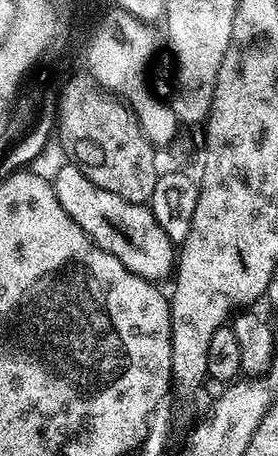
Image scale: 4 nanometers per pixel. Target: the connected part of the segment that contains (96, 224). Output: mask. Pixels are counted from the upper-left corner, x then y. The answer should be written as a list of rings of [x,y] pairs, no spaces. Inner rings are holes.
[[[65,164],[52,173],[52,184],[60,207],[68,211],[70,218],[87,233],[95,245],[108,251],[108,255],[116,255],[116,259],[120,259],[120,263],[124,263],[128,271],[147,279],[159,279],[158,277],[166,275],[168,277],[176,265],[176,245],[168,239],[168,235],[164,235],[160,223],[156,223],[149,204],[137,205],[128,199],[120,199],[120,195],[112,195],[112,191],[104,191],[96,187],[96,183],[92,183],[92,179],[88,179],[88,175],[84,175],[84,171],[77,165]]]

